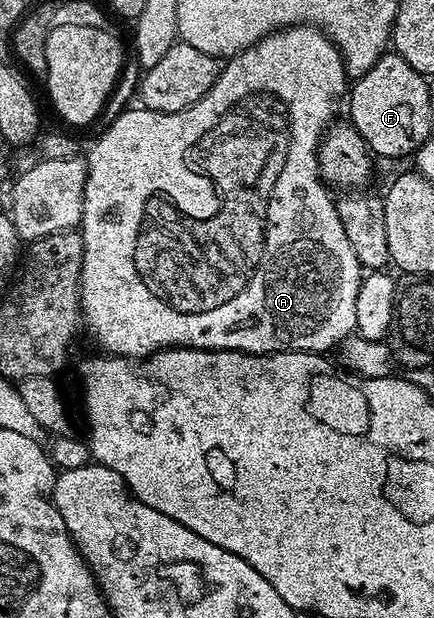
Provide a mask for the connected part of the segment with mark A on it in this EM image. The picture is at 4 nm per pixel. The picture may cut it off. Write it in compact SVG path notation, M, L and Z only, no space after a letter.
M293 26L283 30L269 32L267 36L261 38L257 44L247 48L245 52L239 52L231 57L221 67L220 75L203 94L197 95L189 103L187 108L180 112L155 112L143 106L135 106L129 112L124 112L116 121L112 128L108 128L104 133L100 132L96 136L98 146L96 151L100 159L96 163L96 179L90 183L91 191L112 192L112 212L92 212L85 211L79 227L82 229L84 237L84 265L80 271L80 310L83 323L86 325L86 332L93 336L101 344L105 353L114 356L126 356L129 358L143 358L151 356L153 352L160 351L161 348L207 348L213 352L242 352L253 356L266 356L269 352L314 352L324 354L327 348L335 349L340 341L356 332L356 299L360 289L362 279L362 269L358 258L354 254L354 246L350 246L350 238L346 238L346 230L342 230L342 218L338 218L336 200L328 197L329 189L320 178L320 163L316 157L320 147L320 139L328 130L328 125L333 123L336 112L336 100L343 101L346 96L346 89L349 87L350 77L344 70L344 59L340 56L340 50L324 35L318 28L311 26Z

